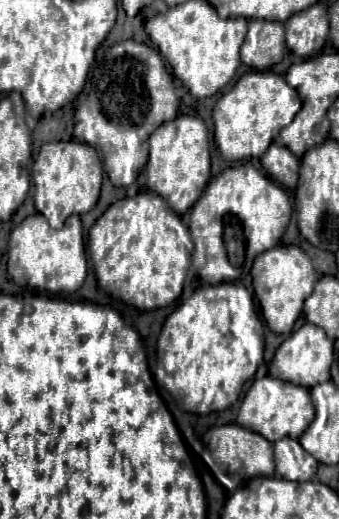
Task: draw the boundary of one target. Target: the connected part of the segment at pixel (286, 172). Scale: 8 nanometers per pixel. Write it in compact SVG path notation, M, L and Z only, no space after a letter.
M272 144L260 158L264 170L280 186L294 190L299 178L300 160L280 144Z

